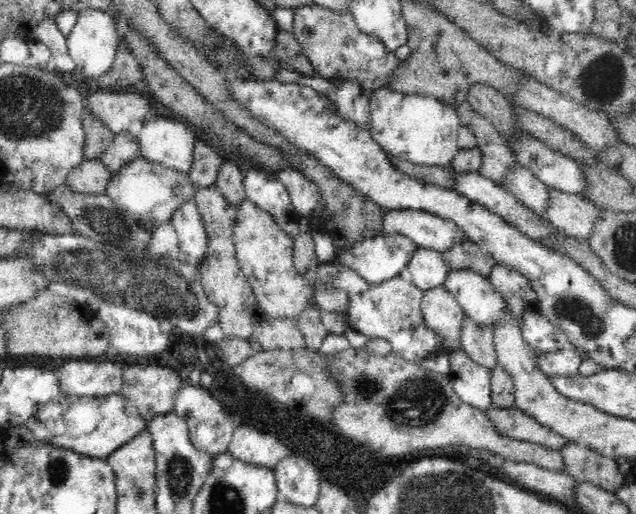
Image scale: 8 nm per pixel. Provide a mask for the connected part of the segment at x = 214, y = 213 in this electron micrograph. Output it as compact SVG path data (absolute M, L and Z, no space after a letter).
M215 185L197 189L194 199L208 235L206 256L198 264L200 282L207 297L218 307L217 322L222 328L223 338L235 336L249 341L258 330L262 312L258 308L256 295L236 260L233 230L238 214L237 208L228 203L222 191Z

